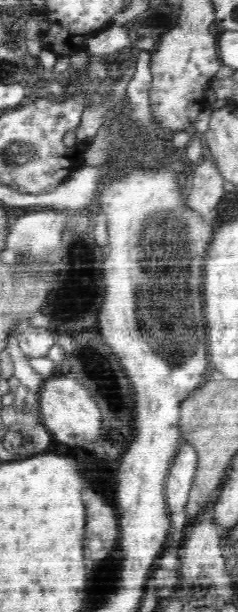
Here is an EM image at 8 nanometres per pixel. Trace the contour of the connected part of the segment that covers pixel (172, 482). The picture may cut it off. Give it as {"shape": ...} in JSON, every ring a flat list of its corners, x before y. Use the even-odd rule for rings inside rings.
{"shape":[[186,441,179,446,166,479,166,504,169,511,177,513,189,502,198,465,196,448]]}

